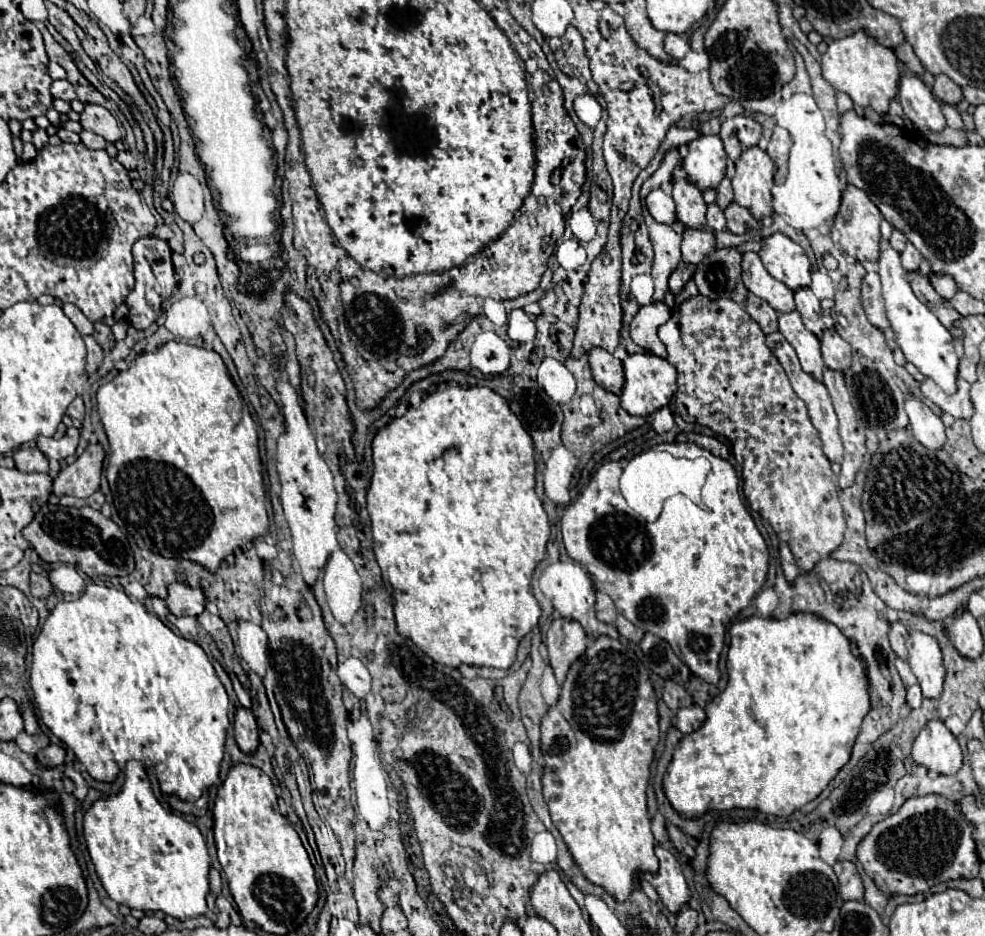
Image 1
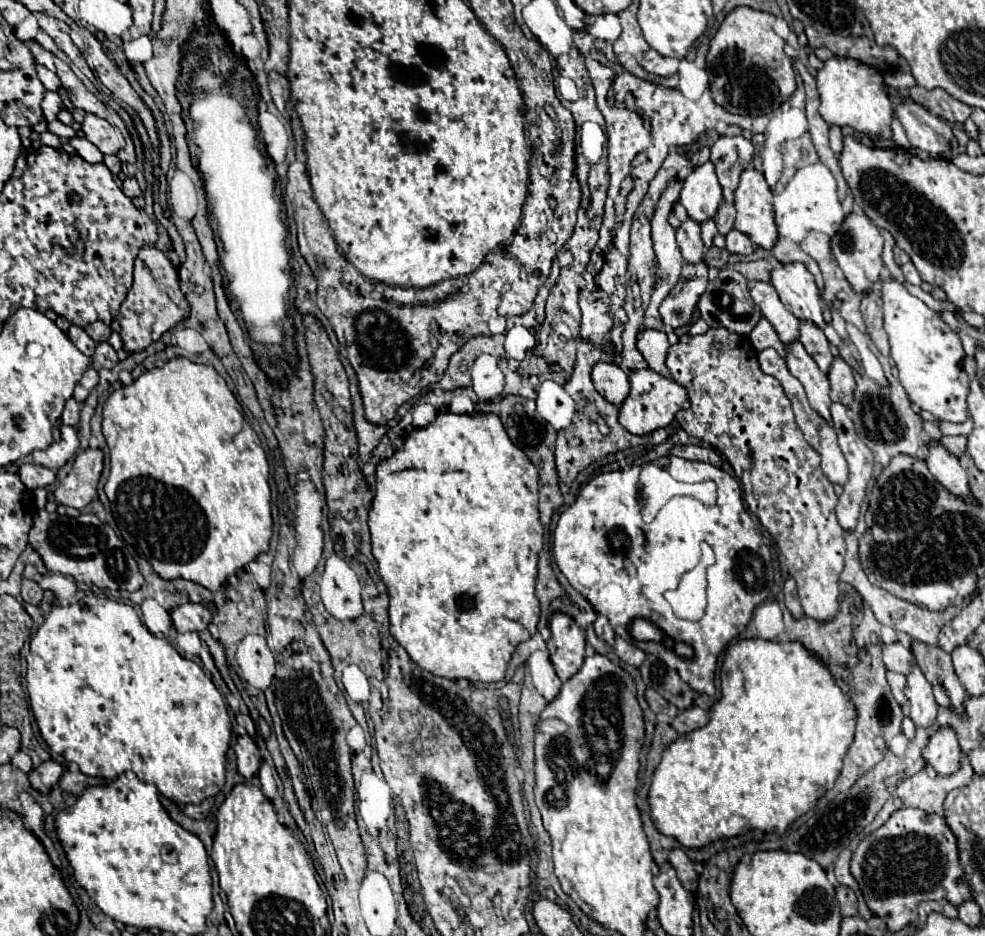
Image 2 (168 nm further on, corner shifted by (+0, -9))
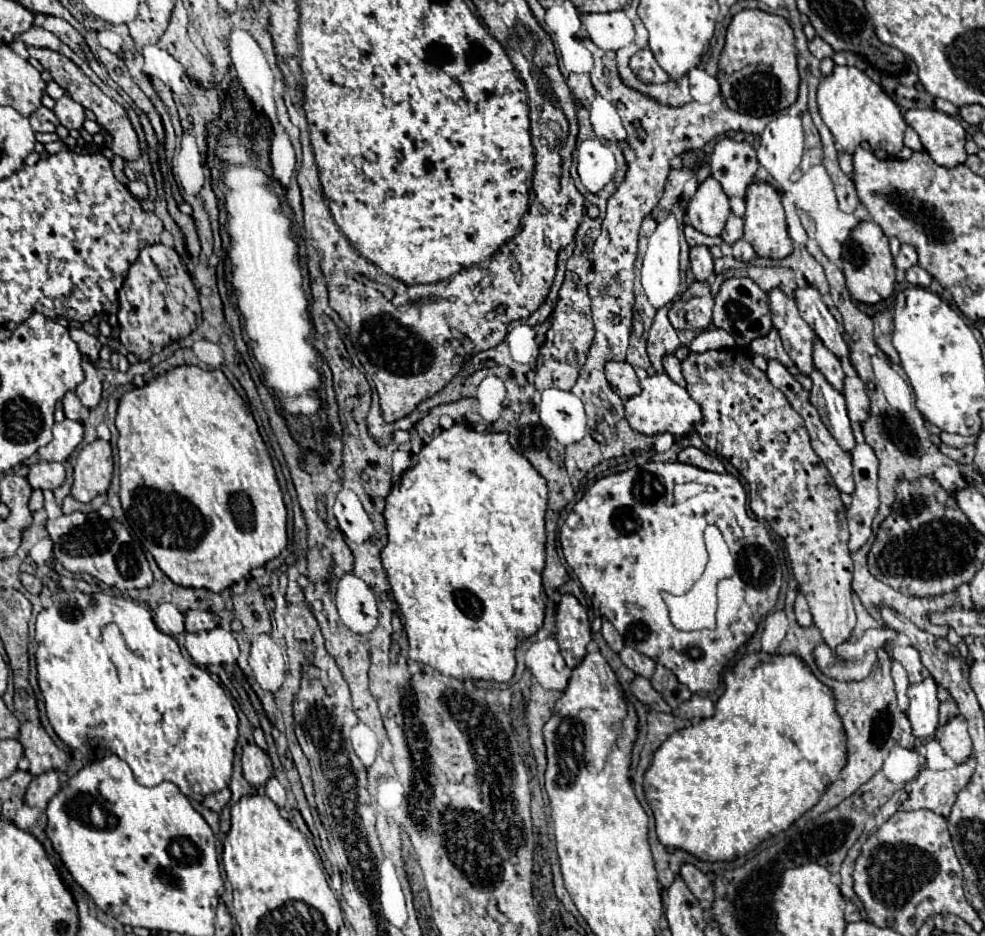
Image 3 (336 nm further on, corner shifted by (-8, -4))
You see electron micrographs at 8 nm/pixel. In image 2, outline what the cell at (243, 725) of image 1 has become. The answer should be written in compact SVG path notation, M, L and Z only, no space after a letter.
M239 735L233 749L237 753L237 769L245 779L251 779L261 765L261 755L251 735Z

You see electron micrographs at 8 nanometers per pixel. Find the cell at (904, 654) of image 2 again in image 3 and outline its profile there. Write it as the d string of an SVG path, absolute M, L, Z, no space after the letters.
M893 646L891 658L905 666L911 684L917 684L917 682L931 676L929 670L925 670L925 666L923 666L923 662L919 658L919 652L915 648L911 648L911 646Z

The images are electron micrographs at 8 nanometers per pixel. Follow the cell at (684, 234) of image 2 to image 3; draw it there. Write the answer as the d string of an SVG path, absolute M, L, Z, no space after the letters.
M707 246L691 248L689 260L691 260L691 272L693 272L695 280L705 282L713 274L713 258L711 258L711 252Z

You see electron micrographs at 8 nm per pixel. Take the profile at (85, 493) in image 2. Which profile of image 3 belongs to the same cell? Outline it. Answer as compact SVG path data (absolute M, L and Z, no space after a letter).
M95 440L87 444L75 460L75 482L71 494L79 502L91 502L95 496L105 494L113 476L111 444Z

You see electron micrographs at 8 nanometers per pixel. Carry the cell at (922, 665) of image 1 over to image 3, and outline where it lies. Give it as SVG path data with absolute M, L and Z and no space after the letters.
M925 678L921 684L909 686L907 696L911 702L907 718L911 722L913 736L919 740L931 738L931 734L935 734L937 728L937 708L939 708L935 680Z

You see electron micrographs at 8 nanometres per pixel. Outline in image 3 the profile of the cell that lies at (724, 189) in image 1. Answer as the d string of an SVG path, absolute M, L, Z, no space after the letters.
M731 214L729 220L727 220L727 226L725 226L723 234L721 234L721 238L723 238L723 242L729 244L729 246L735 244L739 238L743 238L743 220L741 220L739 216Z

